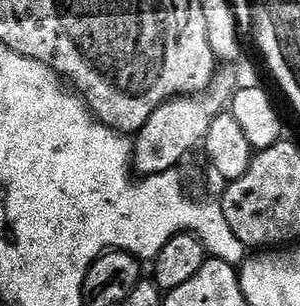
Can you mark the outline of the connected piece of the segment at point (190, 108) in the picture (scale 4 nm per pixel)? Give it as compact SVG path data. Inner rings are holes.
M221 66L216 69L213 80L201 92L176 95L159 103L144 118L145 125L138 130L133 140L133 170L138 177L158 176L172 172L177 163L205 139L211 122L217 115L226 111L237 87L237 72L232 67Z

